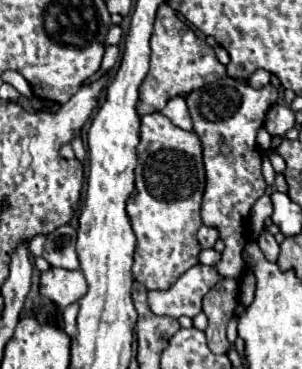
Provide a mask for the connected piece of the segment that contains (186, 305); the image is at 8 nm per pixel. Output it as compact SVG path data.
M196 264L188 272L184 272L178 282L160 292L152 290L148 292L148 304L154 314L166 314L166 316L190 316L194 318L200 312L202 296L222 280L216 266L204 266Z

